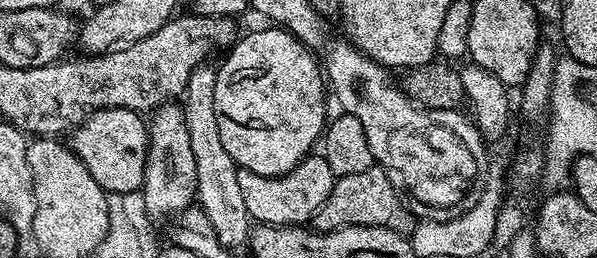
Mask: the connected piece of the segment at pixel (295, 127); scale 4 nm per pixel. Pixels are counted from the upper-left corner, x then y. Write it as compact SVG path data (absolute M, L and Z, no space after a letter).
M264 25L261 31L252 31L249 35L241 34L236 42L232 44L224 64L219 64L216 72L216 84L214 85L214 113L218 117L218 137L222 137L222 145L226 145L226 153L235 161L237 168L250 173L262 173L264 177L278 177L290 173L304 158L313 150L312 147L321 142L326 130L326 118L324 119L324 91L326 95L326 79L322 74L321 64L317 56L308 50L307 45L294 38L292 34L285 31L283 27L275 25Z

